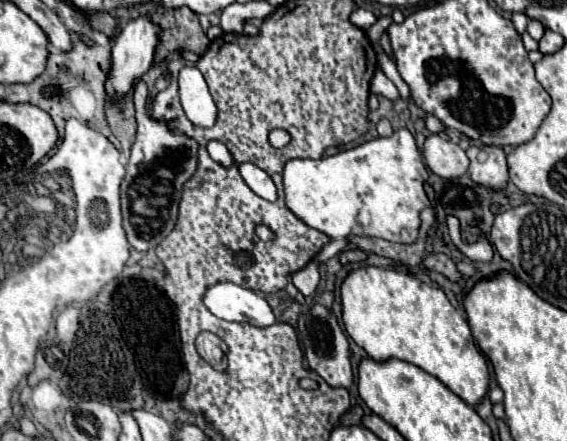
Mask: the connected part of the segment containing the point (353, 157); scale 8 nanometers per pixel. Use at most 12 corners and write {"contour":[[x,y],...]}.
{"contour":[[408,130],[290,160],[286,206],[330,238],[412,244],[430,206]]}

